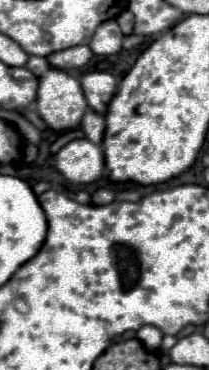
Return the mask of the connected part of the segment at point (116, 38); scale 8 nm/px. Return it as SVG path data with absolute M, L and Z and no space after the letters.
M109 19L105 23L101 23L89 43L91 51L99 57L107 57L107 55L115 55L121 49L121 41L123 41L123 33L117 25L115 19Z

